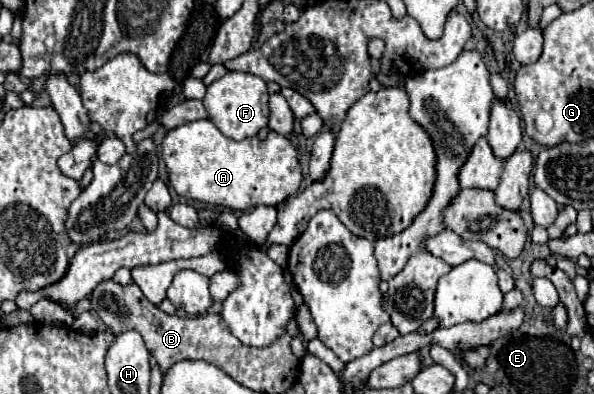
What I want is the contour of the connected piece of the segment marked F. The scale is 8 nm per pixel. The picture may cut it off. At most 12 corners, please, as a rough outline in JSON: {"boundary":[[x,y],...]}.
{"boundary":[[228,71],[204,97],[230,139],[268,125],[266,81]]}

